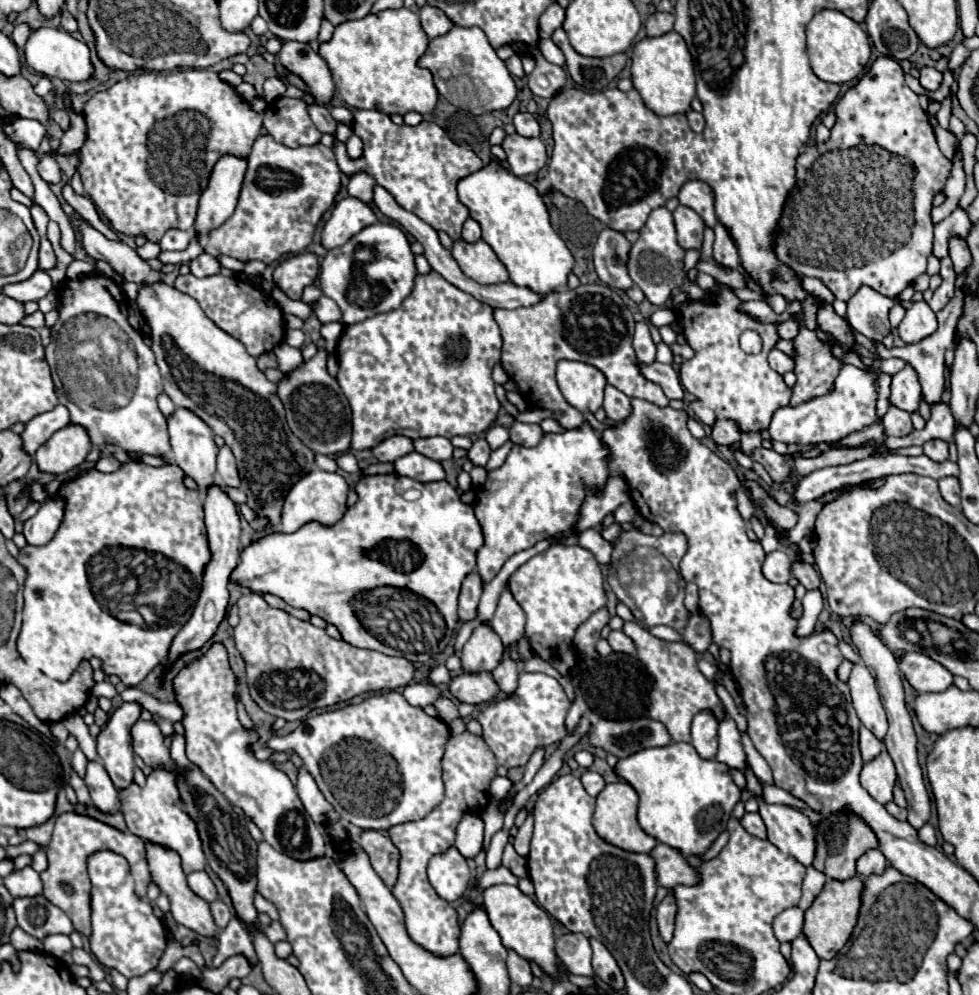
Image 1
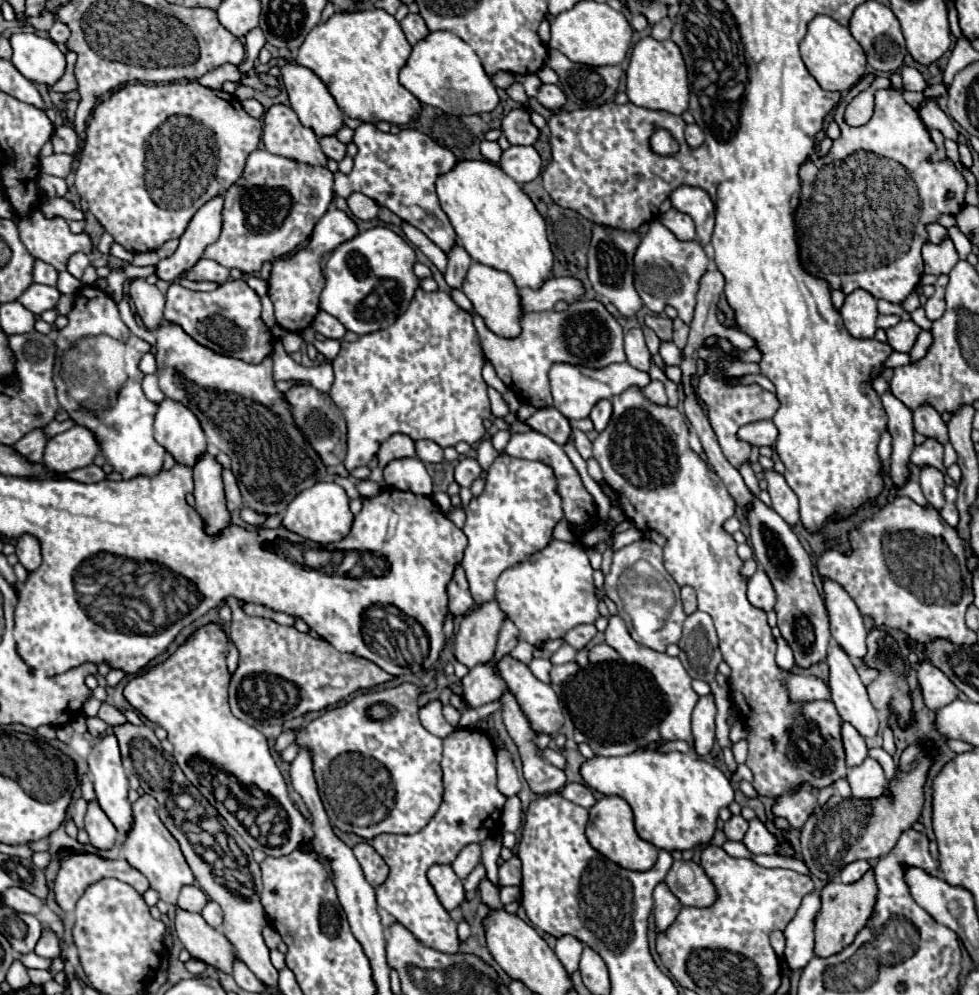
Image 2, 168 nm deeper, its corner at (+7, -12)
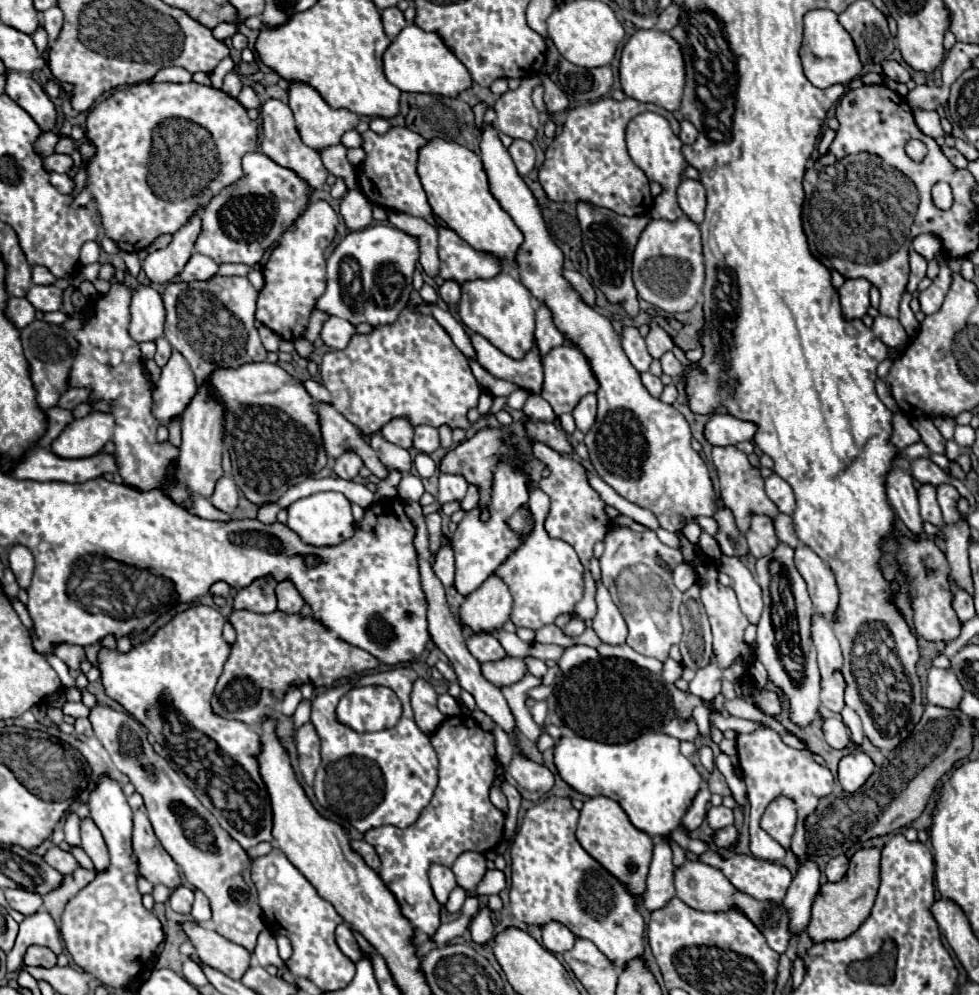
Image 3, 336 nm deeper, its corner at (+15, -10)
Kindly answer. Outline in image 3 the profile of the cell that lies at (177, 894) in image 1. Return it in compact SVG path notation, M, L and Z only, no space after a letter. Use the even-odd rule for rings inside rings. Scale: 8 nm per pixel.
M183 921L181 931L193 943L195 953L203 965L225 973L231 979L241 979L251 963L251 953L241 945L231 943L219 933L203 927L197 921Z

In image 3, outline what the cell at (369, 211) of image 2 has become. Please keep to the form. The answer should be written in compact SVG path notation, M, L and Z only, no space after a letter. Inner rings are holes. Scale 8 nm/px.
M351 189L345 193L345 197L341 199L341 215L345 219L345 225L353 231L363 229L371 223L371 203L367 201L367 197L357 191Z

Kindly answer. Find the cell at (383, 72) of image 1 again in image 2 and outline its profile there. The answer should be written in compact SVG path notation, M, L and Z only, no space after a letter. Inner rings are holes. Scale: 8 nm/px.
M381 9L355 13L335 11L327 21L309 31L295 61L311 69L327 85L347 117L365 123L387 121L393 125L407 125L421 109L419 99L405 91L397 79L409 51L411 45L393 15Z

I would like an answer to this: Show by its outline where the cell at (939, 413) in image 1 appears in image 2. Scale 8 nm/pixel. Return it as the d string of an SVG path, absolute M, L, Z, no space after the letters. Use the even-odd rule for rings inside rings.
M927 439L923 445L915 447L915 451L911 455L911 463L917 465L919 469L923 469L923 467L935 467L935 469L945 473L941 443L937 443L935 439Z

